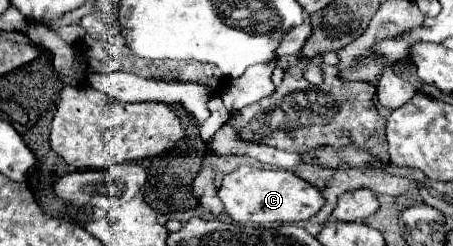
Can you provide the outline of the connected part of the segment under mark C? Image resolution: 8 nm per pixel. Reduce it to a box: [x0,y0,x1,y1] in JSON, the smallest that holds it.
[217,166,323,222]

